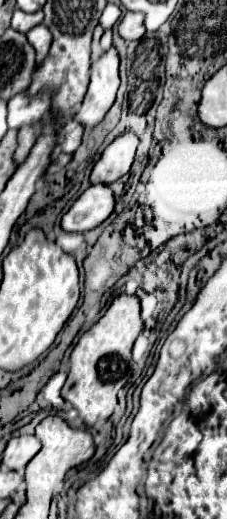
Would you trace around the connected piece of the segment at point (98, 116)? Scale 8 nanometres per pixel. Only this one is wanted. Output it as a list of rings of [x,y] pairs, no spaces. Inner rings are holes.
[[[114,48],[104,52],[92,64],[92,76],[90,76],[88,92],[86,92],[78,112],[74,114],[74,122],[82,124],[86,130],[98,126],[104,120],[106,112],[114,104],[116,90],[120,84],[118,64],[120,64],[120,60],[118,60],[118,52]]]

